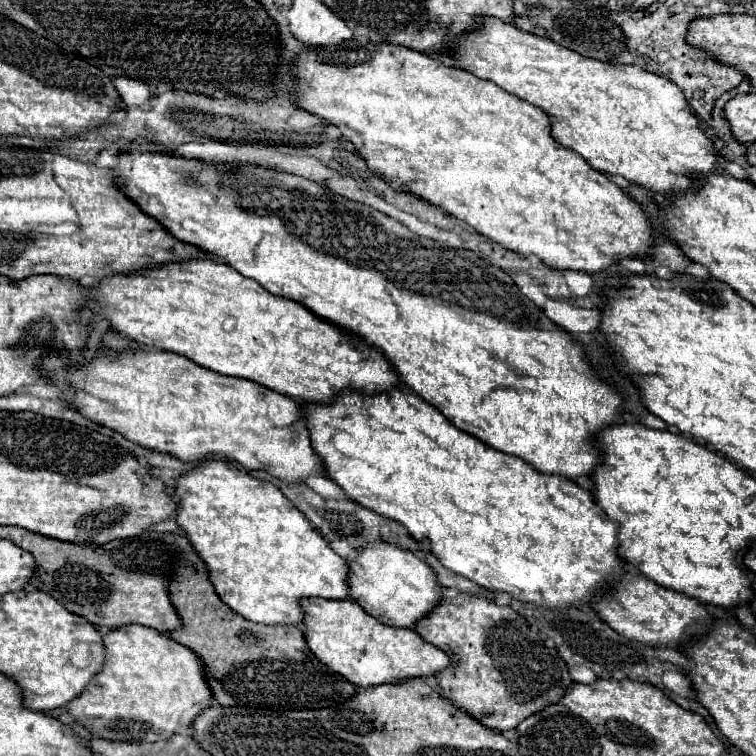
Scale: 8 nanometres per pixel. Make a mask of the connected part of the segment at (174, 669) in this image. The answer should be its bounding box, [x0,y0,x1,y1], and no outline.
[64,625,210,743]

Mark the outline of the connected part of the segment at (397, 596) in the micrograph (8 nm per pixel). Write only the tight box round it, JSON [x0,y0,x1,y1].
[346,541,442,629]

